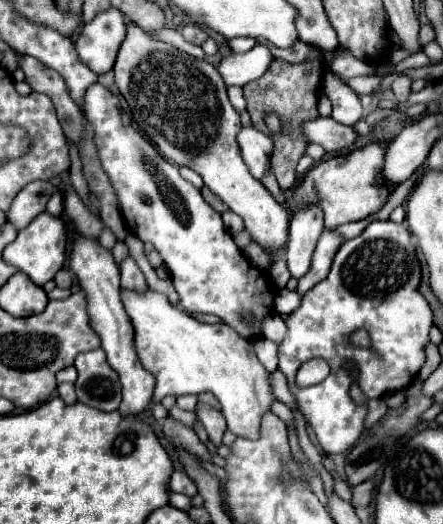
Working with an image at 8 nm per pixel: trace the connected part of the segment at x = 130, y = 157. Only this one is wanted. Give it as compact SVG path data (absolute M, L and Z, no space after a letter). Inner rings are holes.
M99 82L89 86L89 90L85 92L83 114L89 120L89 124L93 126L93 142L97 146L97 156L99 156L99 162L101 162L105 174L109 176L109 180L113 184L113 190L117 194L123 218L131 220L133 232L143 242L151 242L153 248L161 254L165 266L171 272L171 280L175 284L175 290L179 294L179 304L191 314L195 314L195 312L215 314L225 324L229 324L237 334L241 334L245 340L257 342L261 338L263 318L273 314L275 292L273 292L271 282L267 280L267 272L263 272L257 266L247 262L243 252L233 242L231 234L225 230L221 214L215 212L203 200L201 192L193 184L189 184L187 180L183 180L179 176L179 166L169 164L167 160L163 160L161 154L153 148L153 144L147 138L143 138L135 128L127 128L123 124L119 100ZM243 310L249 310L253 314L255 328L253 328L253 324L245 324L245 322L239 320L239 314Z

